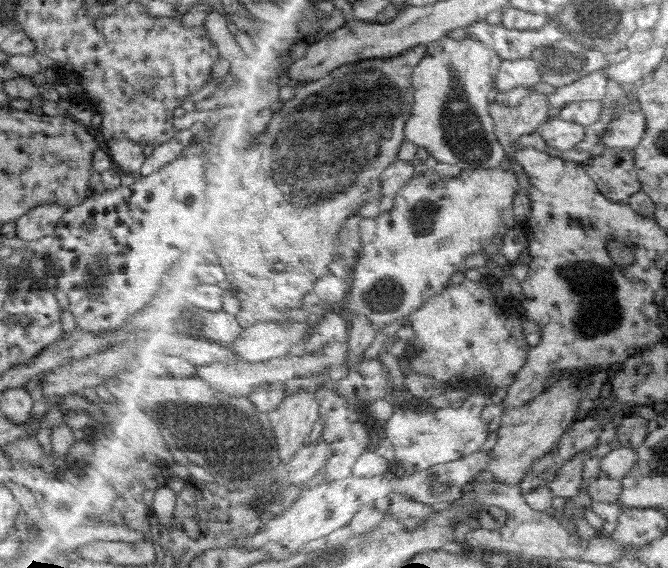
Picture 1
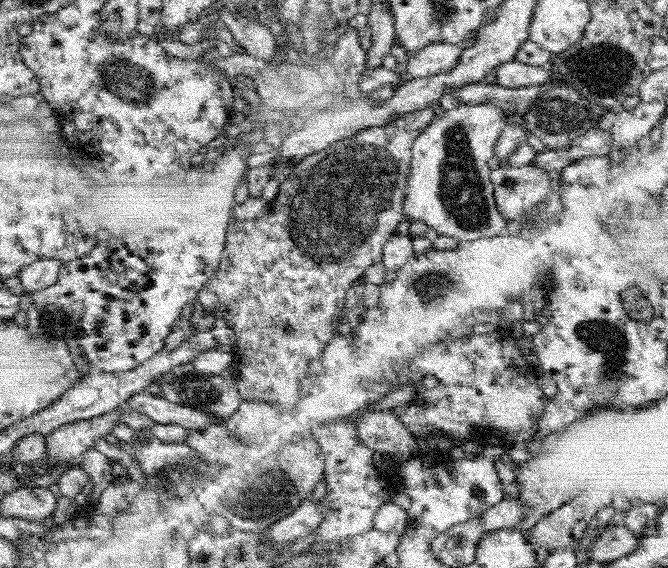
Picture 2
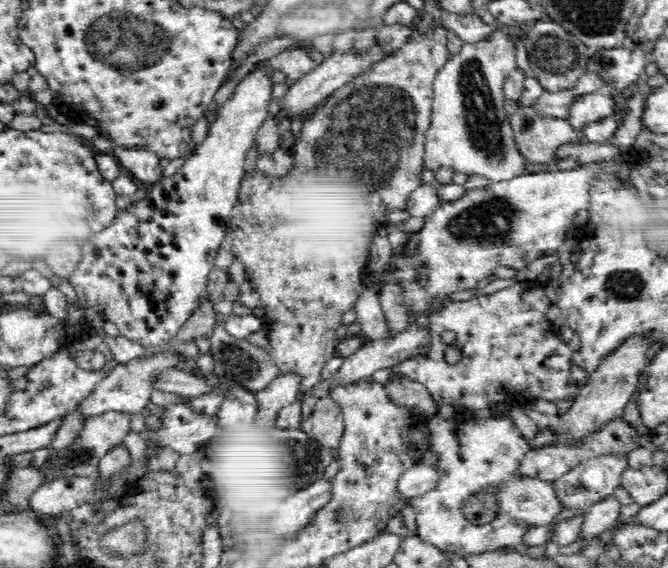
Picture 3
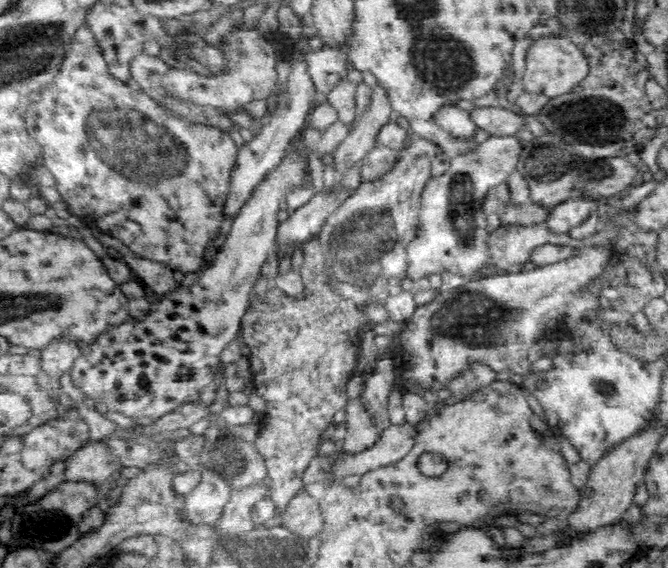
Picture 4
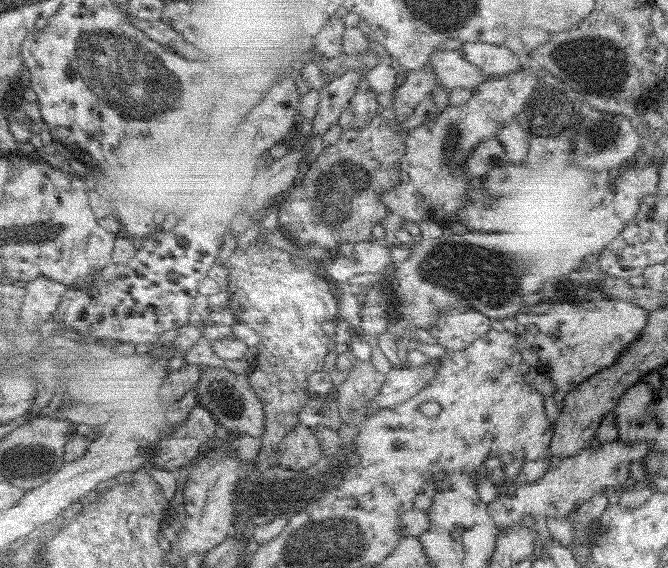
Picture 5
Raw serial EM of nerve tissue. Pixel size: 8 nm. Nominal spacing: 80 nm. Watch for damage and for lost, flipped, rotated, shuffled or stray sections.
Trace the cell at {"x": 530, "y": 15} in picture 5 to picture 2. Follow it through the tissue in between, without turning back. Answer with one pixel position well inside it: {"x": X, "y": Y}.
{"x": 561, "y": 18}

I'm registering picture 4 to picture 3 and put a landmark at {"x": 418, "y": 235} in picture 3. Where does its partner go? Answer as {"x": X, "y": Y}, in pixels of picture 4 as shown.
{"x": 403, "y": 337}

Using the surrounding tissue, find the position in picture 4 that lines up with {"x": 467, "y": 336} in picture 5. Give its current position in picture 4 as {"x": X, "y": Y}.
{"x": 473, "y": 389}

